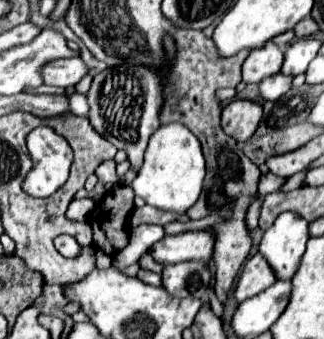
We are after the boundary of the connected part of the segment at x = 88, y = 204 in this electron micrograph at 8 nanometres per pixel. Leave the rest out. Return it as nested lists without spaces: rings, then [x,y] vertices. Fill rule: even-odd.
[[[86,197],[86,199],[74,199],[74,201],[68,205],[66,217],[68,217],[68,219],[74,219],[74,221],[86,221],[94,207],[95,204],[93,200],[90,200],[88,197]]]

